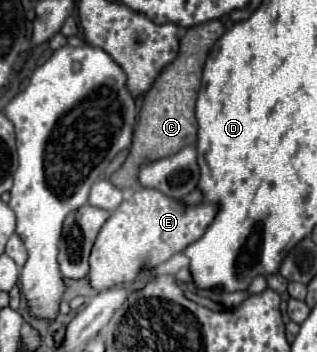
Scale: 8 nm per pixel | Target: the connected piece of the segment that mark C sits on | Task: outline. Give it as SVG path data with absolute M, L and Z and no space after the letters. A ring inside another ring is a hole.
M206 21L202 25L190 27L186 35L180 39L180 51L176 59L162 69L162 73L152 83L150 91L144 95L144 103L140 109L130 153L126 161L122 163L122 167L110 175L110 181L114 187L136 189L140 185L138 171L144 163L164 159L168 155L178 153L182 147L196 145L198 123L194 117L194 105L196 105L196 95L200 89L202 67L204 67L210 47L222 37L222 33L224 33L224 25L220 21Z

